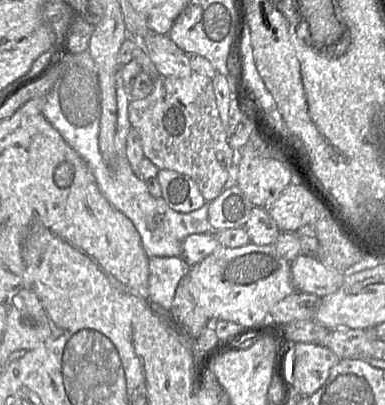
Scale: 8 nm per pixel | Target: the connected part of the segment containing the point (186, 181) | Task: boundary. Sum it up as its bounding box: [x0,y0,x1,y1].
[156,169,206,213]

